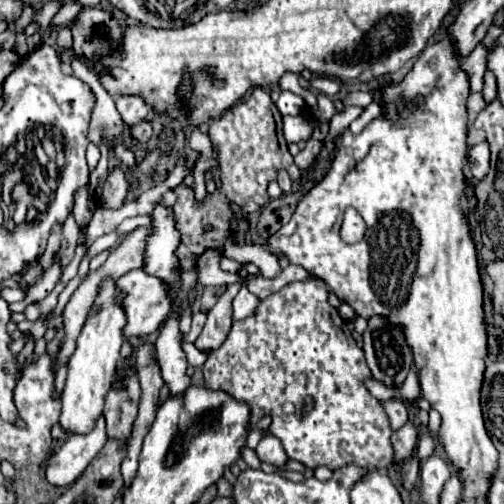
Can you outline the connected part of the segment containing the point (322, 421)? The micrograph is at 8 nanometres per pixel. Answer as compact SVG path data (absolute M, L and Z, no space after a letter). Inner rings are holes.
M308 277L304 281L288 283L280 291L260 299L256 311L242 321L234 321L226 341L208 353L202 373L208 389L224 391L250 407L248 431L254 431L260 419L268 415L272 419L268 425L268 435L280 439L290 459L300 461L310 469L318 465L340 469L352 463L388 473L392 449L384 401L372 397L366 389L364 381L372 379L372 371L368 369L364 351L356 345L348 323L328 303L328 287L324 281ZM286 403L292 405L290 413L284 413Z

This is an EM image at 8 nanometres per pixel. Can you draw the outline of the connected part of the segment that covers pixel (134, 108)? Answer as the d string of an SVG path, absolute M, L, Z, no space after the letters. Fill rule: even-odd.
M114 97L114 101L116 101L118 113L122 115L128 127L142 123L150 111L148 105L144 105L142 97Z

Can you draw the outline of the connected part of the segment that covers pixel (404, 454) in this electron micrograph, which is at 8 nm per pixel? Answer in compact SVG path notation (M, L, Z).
M408 421L402 429L392 433L392 447L394 447L394 465L402 465L406 459L412 457L414 449L418 445L416 427Z

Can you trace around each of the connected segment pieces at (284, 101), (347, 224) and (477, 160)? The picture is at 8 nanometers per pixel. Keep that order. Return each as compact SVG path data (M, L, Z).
M282 91L280 93L280 99L276 101L276 107L282 115L296 115L296 113L302 113L304 109L304 99L290 93L290 91Z
M348 209L346 215L344 215L344 223L342 223L342 231L340 231L340 237L344 243L356 243L364 237L364 221L362 217L354 211L354 209Z
M482 141L482 143L476 143L470 147L468 151L468 159L470 159L470 169L472 169L472 175L476 179L484 179L488 169L490 169L490 151L488 151L488 143Z

